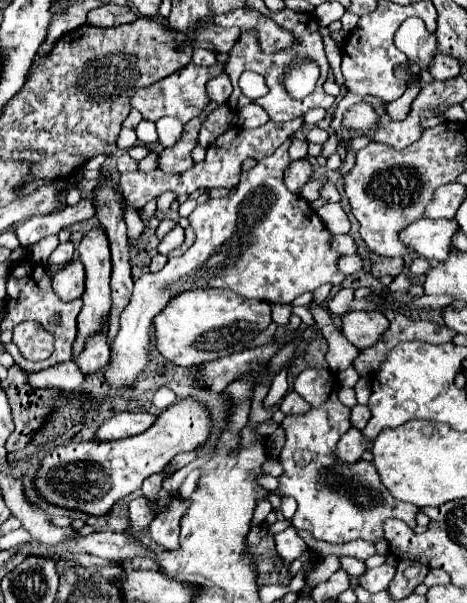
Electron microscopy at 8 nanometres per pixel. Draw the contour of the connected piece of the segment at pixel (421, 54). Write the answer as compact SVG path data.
M408 18L402 28L396 32L396 46L410 58L420 64L420 74L424 82L430 82L428 62L436 52L436 36L424 28L420 18Z

